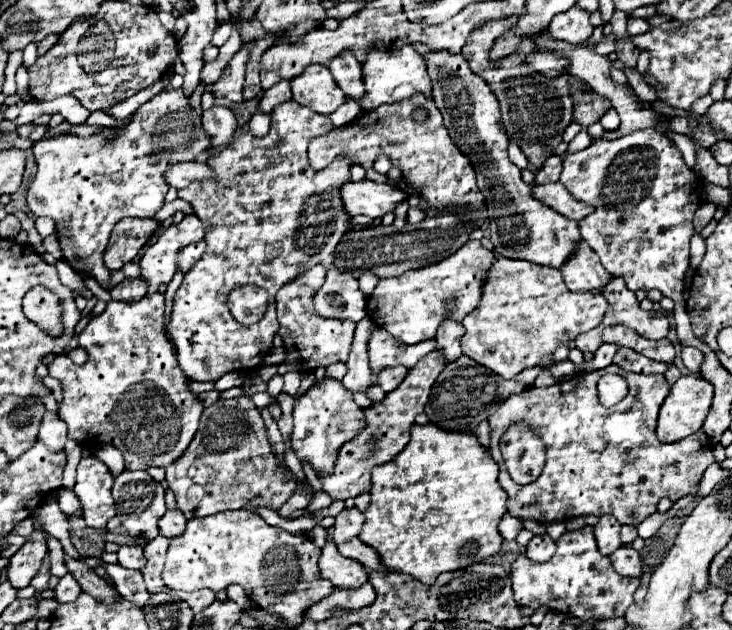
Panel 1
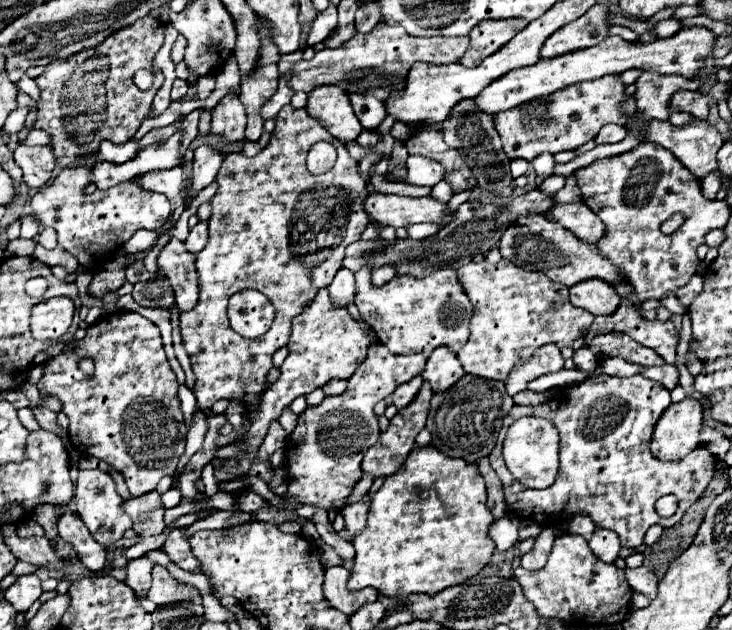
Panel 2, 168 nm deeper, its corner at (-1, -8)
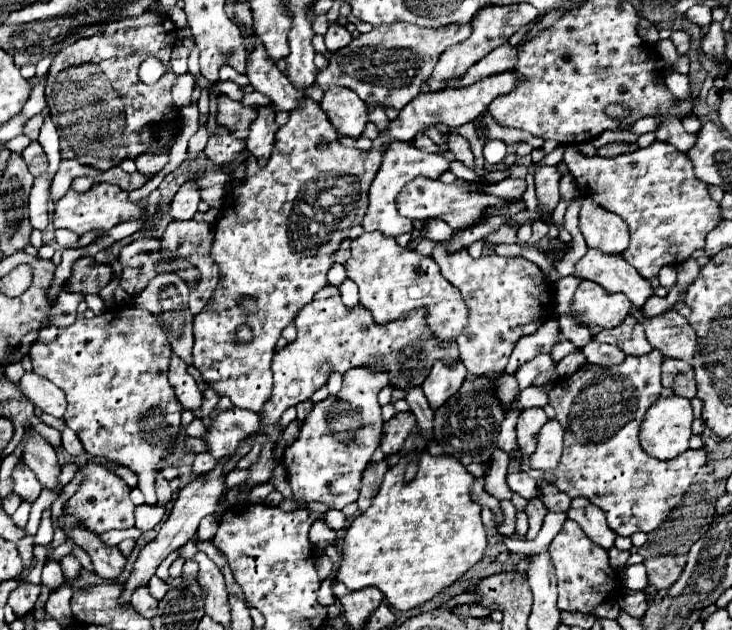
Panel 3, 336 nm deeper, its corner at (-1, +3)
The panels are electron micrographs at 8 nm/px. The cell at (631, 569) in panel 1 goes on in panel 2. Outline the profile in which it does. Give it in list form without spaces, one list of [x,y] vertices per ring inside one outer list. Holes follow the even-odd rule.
[[[641,566],[641,568],[625,568],[625,578],[629,582],[629,586],[637,592],[643,592],[647,594],[651,600],[655,598],[655,592],[657,592],[657,576]]]

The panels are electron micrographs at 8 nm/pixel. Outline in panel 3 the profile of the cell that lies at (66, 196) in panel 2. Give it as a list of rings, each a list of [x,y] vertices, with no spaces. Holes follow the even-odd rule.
[[[97,185],[95,189],[91,189],[87,193],[67,193],[61,201],[57,201],[55,213],[53,213],[53,225],[57,229],[69,229],[69,231],[75,231],[77,235],[83,235],[87,231],[109,231],[117,223],[139,219],[143,213],[147,215],[147,223],[153,223],[153,219],[157,217],[159,199],[161,199],[159,191],[153,191],[149,195],[149,203],[143,211],[139,207],[139,203],[131,203],[129,195],[115,189],[115,185]]]

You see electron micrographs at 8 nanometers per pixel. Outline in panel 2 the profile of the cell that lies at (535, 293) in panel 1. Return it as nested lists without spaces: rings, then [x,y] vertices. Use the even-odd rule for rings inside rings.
[[[499,260],[497,264],[489,262],[469,262],[463,268],[457,270],[459,280],[463,284],[463,290],[467,290],[467,296],[475,308],[473,318],[471,318],[471,336],[467,344],[457,352],[459,362],[463,364],[467,374],[489,378],[489,380],[499,380],[505,382],[511,374],[511,370],[517,364],[527,362],[533,352],[545,344],[555,344],[557,348],[573,346],[573,342],[591,328],[595,316],[583,308],[575,308],[569,302],[569,288],[549,280],[543,272],[529,272],[519,266],[515,266],[509,260]]]

